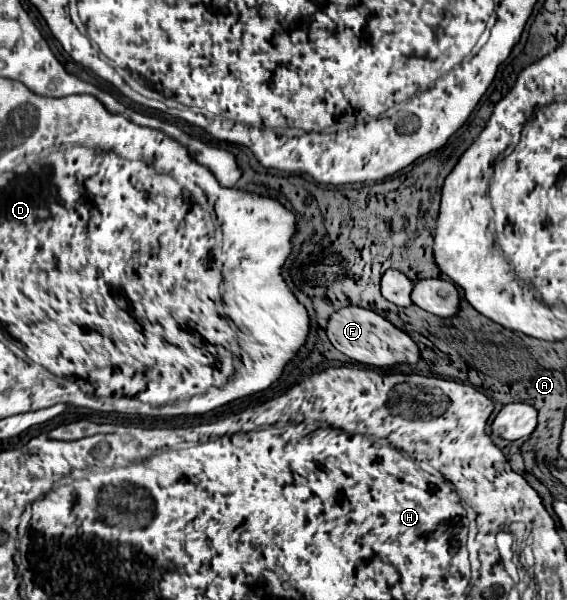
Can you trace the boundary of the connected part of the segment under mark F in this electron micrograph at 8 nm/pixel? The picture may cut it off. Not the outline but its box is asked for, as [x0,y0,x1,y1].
[325,306,419,366]

